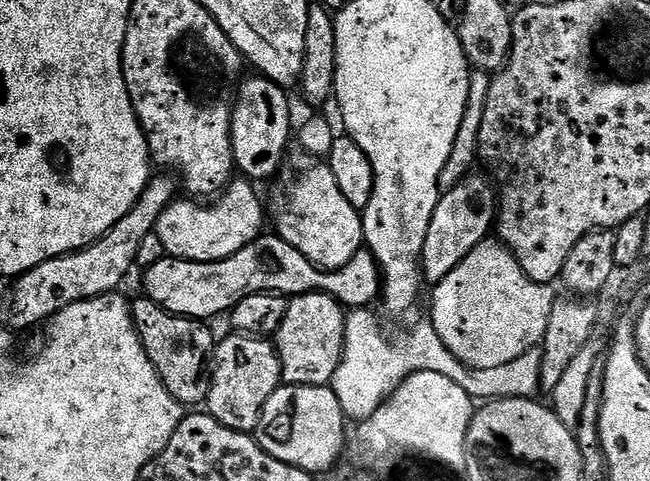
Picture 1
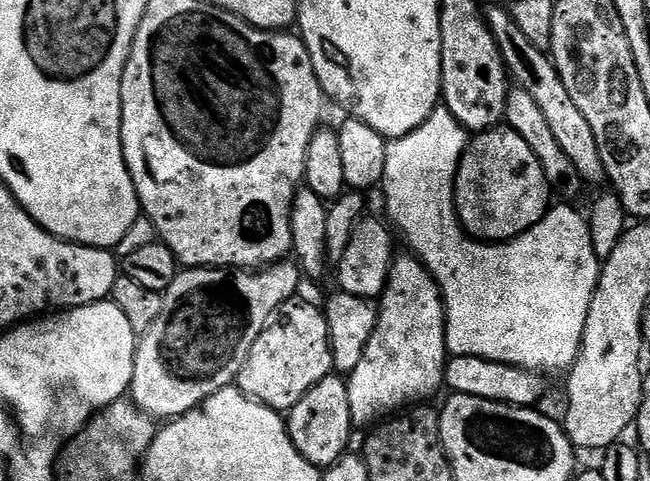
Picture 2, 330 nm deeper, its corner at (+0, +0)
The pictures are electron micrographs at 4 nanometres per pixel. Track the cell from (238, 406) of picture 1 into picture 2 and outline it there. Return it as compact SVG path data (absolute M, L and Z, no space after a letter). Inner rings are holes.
M293 298L287 300L278 310L274 310L270 323L258 334L242 370L234 381L235 387L245 392L251 400L257 400L274 411L287 414L295 404L308 393L322 378L333 375L332 351L330 350L330 330L326 326L323 307L311 304L308 300Z

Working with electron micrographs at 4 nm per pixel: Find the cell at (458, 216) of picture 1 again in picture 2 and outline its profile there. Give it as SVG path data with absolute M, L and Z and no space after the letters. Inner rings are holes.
M501 126L473 135L456 171L456 217L473 240L507 242L530 230L550 207L542 162L512 128Z

